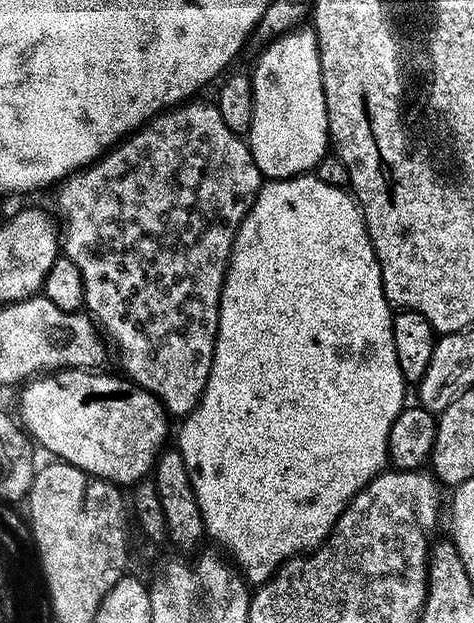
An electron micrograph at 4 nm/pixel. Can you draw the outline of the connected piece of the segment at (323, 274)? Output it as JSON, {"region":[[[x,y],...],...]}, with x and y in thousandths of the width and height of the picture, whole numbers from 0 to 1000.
{"region":[[[662,279],[551,294],[549,310],[494,382],[489,411],[481,416],[481,438],[473,441],[473,464],[464,474],[464,515],[443,607],[418,652],[386,669],[376,713],[392,754],[401,754],[401,774],[426,819],[432,856],[466,873],[462,878],[487,894],[525,939],[555,937],[601,899],[673,880],[700,856],[700,848],[726,823],[726,814],[812,756],[823,684],[831,684],[831,671],[840,671],[844,657],[857,648],[857,612],[840,587],[840,568],[831,568],[829,506],[806,459],[802,422],[768,361],[768,342],[749,319],[726,302],[688,299],[688,292]]]}

